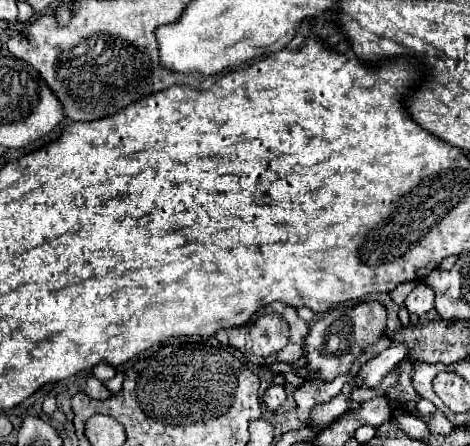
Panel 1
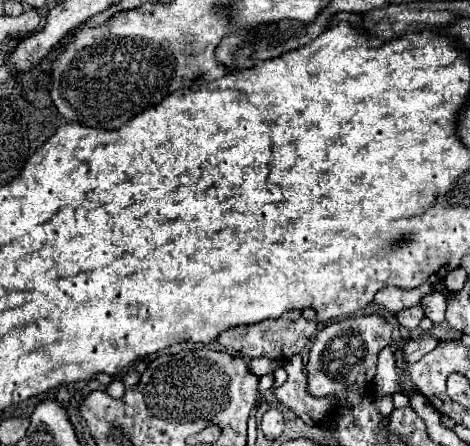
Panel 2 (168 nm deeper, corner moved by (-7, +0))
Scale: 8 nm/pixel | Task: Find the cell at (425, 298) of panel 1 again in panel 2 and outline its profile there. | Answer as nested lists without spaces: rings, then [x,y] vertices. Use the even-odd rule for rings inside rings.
[[[440,292],[426,294],[426,296],[422,298],[422,304],[424,304],[426,316],[428,316],[434,324],[440,324],[440,322],[446,320],[446,298],[444,298],[444,294],[440,294]]]

